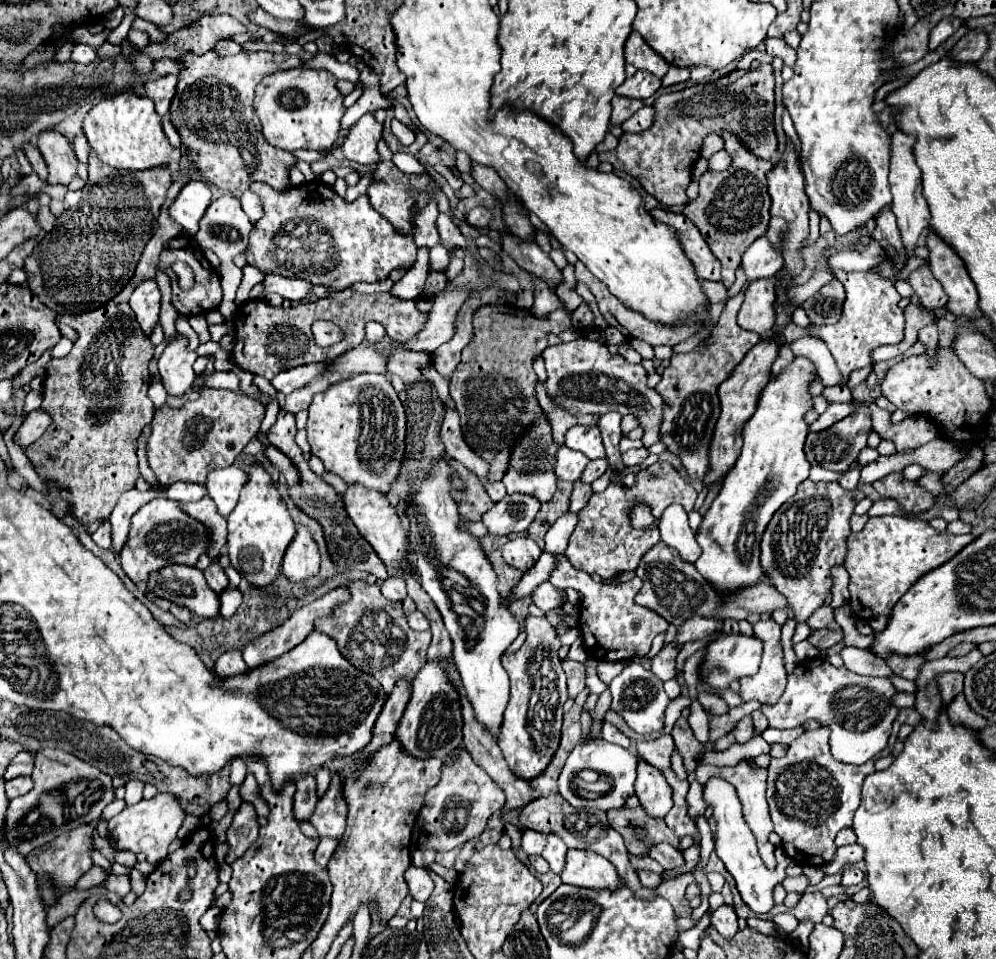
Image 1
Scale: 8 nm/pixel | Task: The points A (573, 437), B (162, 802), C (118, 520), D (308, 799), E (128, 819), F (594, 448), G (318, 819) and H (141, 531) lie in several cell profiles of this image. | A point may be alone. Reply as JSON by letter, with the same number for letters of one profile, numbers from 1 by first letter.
{"A":1,"B":2,"C":3,"D":4,"E":2,"F":1,"G":5,"H":6}

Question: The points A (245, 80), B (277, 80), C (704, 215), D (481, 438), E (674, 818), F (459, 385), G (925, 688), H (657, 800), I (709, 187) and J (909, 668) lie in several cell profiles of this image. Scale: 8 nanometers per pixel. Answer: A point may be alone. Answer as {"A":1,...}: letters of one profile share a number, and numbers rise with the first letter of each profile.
{"A":1,"B":2,"C":3,"D":4,"E":5,"F":4,"G":6,"H":7,"I":3,"J":8}

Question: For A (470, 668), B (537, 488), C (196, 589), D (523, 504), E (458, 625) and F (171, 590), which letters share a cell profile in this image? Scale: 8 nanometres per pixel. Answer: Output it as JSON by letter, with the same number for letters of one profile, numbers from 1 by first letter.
{"A":1,"B":2,"C":3,"D":4,"E":1,"F":3}

